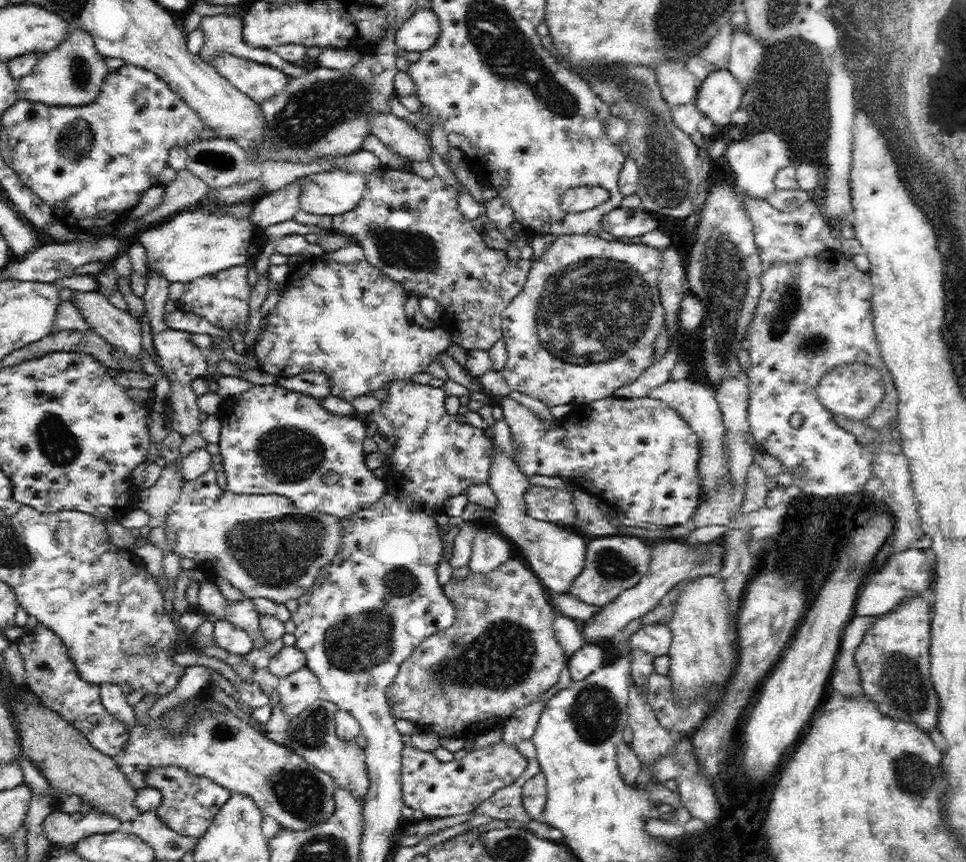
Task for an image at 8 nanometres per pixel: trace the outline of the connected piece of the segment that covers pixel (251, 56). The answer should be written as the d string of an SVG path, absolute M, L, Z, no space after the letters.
M218 15L218 16L204 16L200 23L199 30L204 33L204 45L200 50L199 57L208 64L213 62L224 55L232 57L251 60L264 66L272 66L277 70L282 70L284 74L290 78L298 78L300 74L304 74L308 70L302 66L297 66L294 63L280 58L272 48L254 46L244 39L244 24L243 18L236 18L232 15Z

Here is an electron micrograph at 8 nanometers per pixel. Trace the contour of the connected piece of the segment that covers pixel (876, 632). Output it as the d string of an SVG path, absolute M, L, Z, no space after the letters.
M930 589L921 597L910 599L905 605L880 616L865 632L855 654L855 664L868 700L878 706L882 714L902 722L911 721L922 732L938 732L941 715L940 697L930 672L932 646L932 610L936 600Z

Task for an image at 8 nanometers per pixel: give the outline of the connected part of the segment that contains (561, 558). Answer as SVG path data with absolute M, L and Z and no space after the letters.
M498 448L494 457L491 478L489 486L500 501L500 516L497 516L493 523L496 530L518 544L522 554L530 563L530 568L544 584L544 589L552 590L556 594L571 594L574 581L586 567L587 550L580 532L571 527L561 527L530 517L525 500L526 490L532 486L530 476L524 474L518 465L500 453Z

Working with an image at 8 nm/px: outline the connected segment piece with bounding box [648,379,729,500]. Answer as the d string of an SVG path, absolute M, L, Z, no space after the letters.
M688 379L671 381L652 389L648 396L667 402L692 427L699 441L700 458L698 458L698 478L701 486L702 499L707 498L708 492L714 490L729 474L729 453L724 445L725 426L716 397L716 391L710 386L691 382Z

